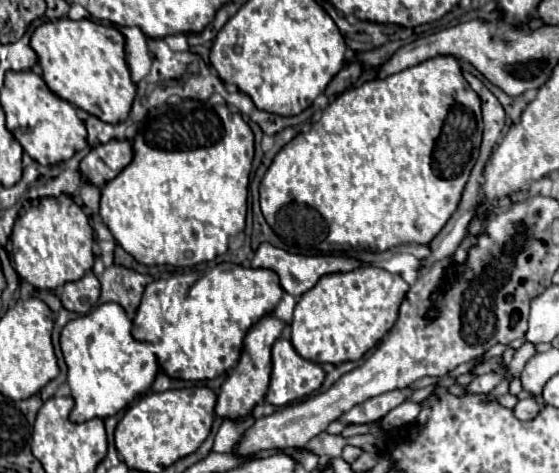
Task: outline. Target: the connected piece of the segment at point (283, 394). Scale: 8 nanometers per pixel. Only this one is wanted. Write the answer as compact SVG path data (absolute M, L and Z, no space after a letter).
M280 337L272 345L272 379L266 401L276 407L300 401L318 391L324 377L318 363L302 359L290 341Z

